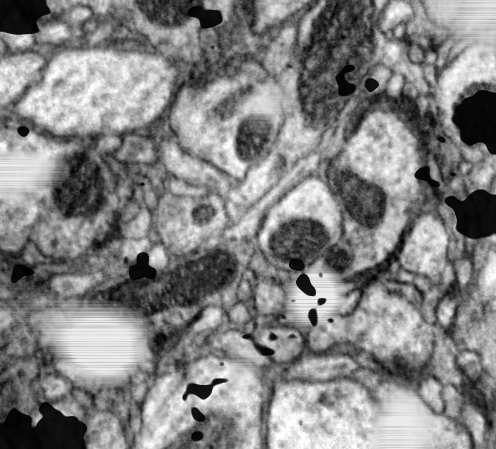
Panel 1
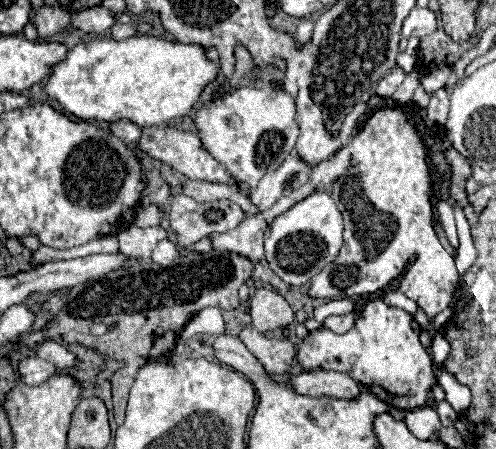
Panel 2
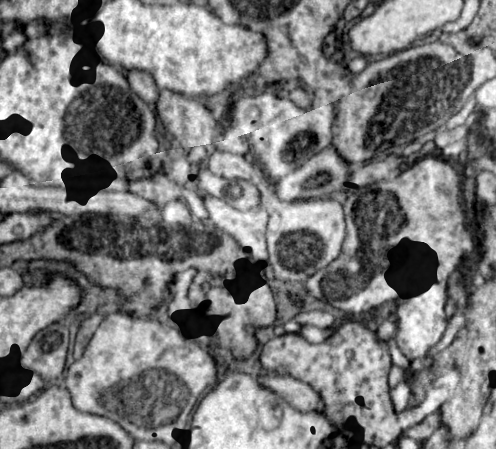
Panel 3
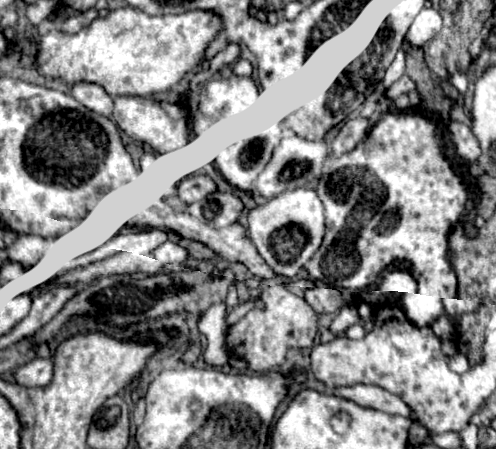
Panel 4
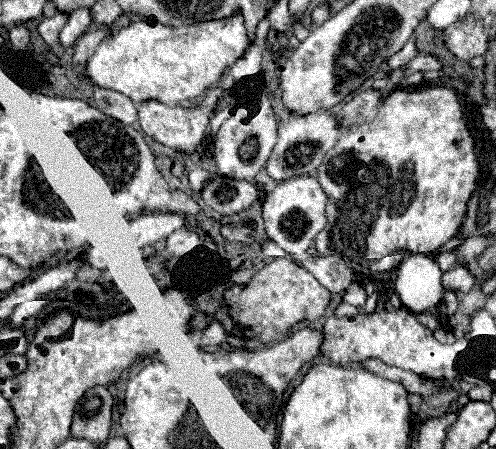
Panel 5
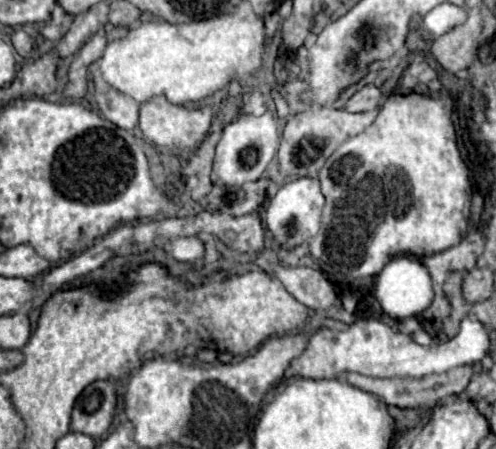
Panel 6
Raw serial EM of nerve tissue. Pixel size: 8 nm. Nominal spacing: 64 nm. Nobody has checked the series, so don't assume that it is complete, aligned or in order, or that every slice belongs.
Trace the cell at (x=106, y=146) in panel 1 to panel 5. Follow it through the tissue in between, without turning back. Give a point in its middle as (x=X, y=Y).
(x=118, y=106)

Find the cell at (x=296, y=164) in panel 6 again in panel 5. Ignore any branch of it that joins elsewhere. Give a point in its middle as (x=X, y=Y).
(x=302, y=144)

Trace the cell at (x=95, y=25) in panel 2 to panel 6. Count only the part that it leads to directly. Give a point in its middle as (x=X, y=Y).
(x=121, y=13)

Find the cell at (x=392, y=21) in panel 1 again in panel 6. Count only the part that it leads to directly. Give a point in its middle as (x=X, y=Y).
(x=445, y=17)

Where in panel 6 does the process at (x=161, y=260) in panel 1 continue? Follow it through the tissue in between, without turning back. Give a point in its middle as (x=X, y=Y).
(x=186, y=250)

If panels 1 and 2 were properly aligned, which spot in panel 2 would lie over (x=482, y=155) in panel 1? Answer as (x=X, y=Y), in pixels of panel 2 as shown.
(x=482, y=176)

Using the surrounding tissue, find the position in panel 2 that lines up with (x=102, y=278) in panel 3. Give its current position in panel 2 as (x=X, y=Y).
(x=121, y=337)

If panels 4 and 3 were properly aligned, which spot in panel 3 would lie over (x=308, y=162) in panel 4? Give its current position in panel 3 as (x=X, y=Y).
(x=343, y=174)

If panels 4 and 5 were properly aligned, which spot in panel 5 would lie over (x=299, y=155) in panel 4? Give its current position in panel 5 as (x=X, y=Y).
(x=298, y=145)

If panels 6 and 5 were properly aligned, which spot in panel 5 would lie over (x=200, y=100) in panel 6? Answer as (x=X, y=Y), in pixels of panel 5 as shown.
(x=197, y=97)

